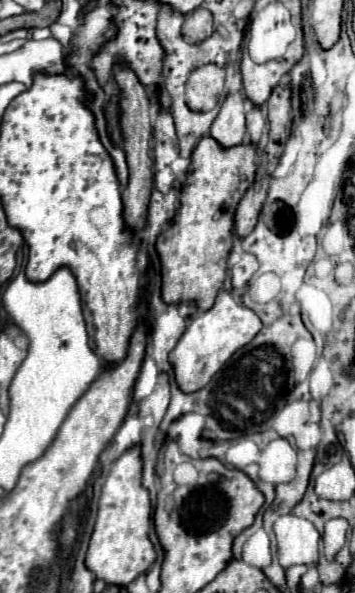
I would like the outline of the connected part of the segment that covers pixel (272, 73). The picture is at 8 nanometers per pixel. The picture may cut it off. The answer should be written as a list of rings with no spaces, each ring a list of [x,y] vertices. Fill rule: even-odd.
[[[298,33],[296,41],[290,43],[290,47],[288,47],[288,51],[284,53],[282,59],[268,61],[264,65],[254,63],[250,59],[248,51],[244,49],[240,71],[242,71],[242,81],[244,81],[246,97],[252,101],[252,105],[262,107],[268,101],[272,89],[280,83],[280,79],[286,73],[290,73],[290,69],[302,59],[302,55],[304,55],[304,39],[302,39],[302,33]]]

